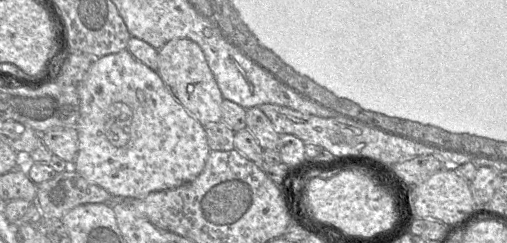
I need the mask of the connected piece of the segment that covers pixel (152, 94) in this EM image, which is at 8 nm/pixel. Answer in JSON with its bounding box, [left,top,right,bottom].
[70,49,211,203]

